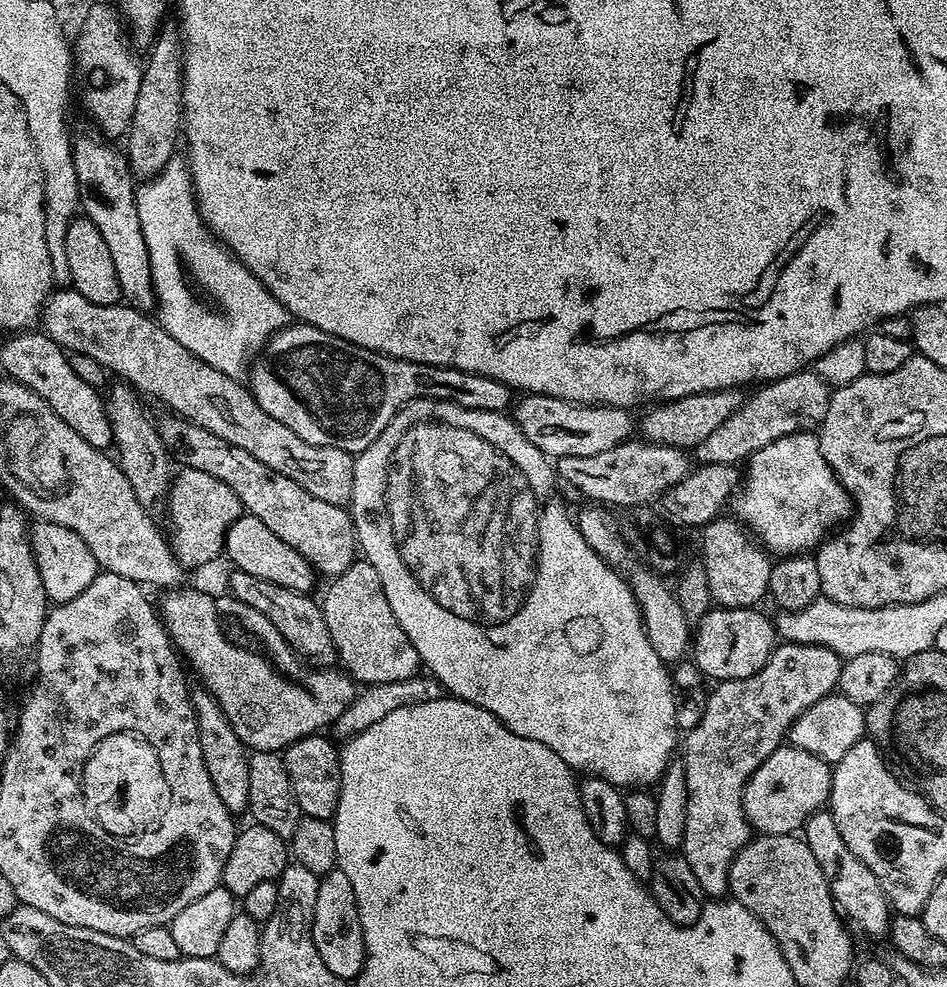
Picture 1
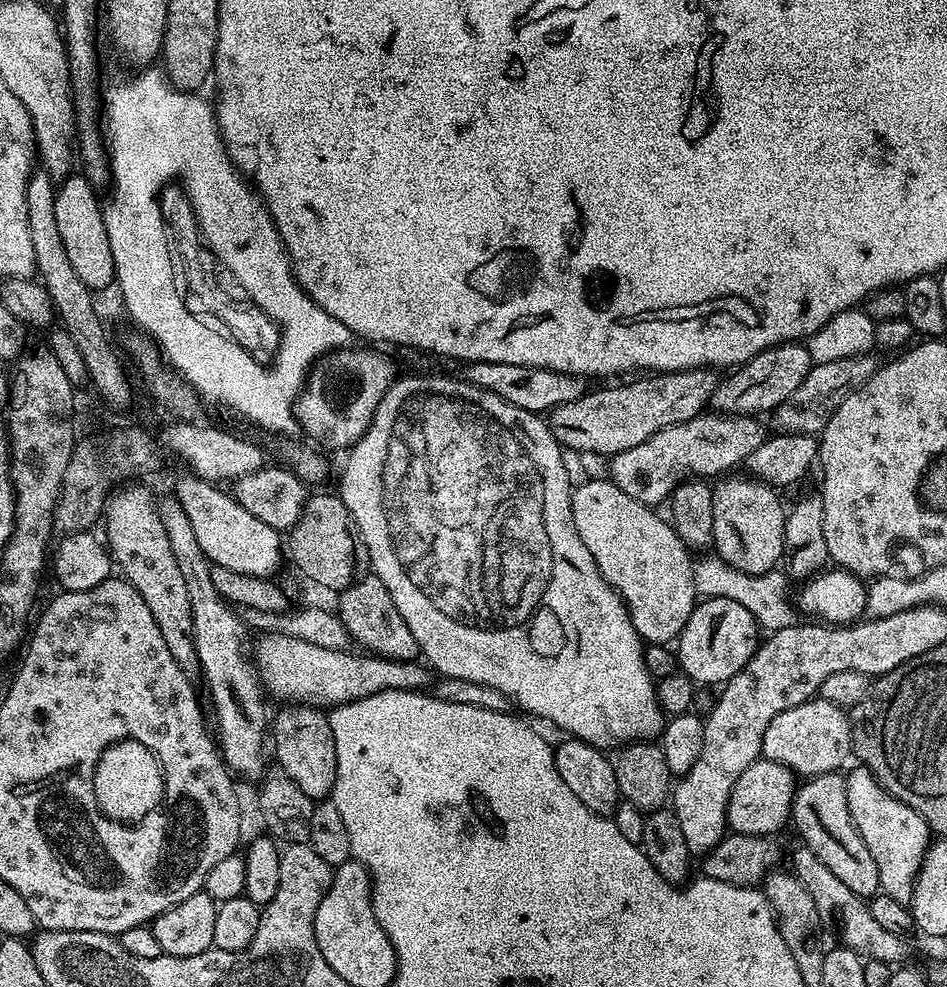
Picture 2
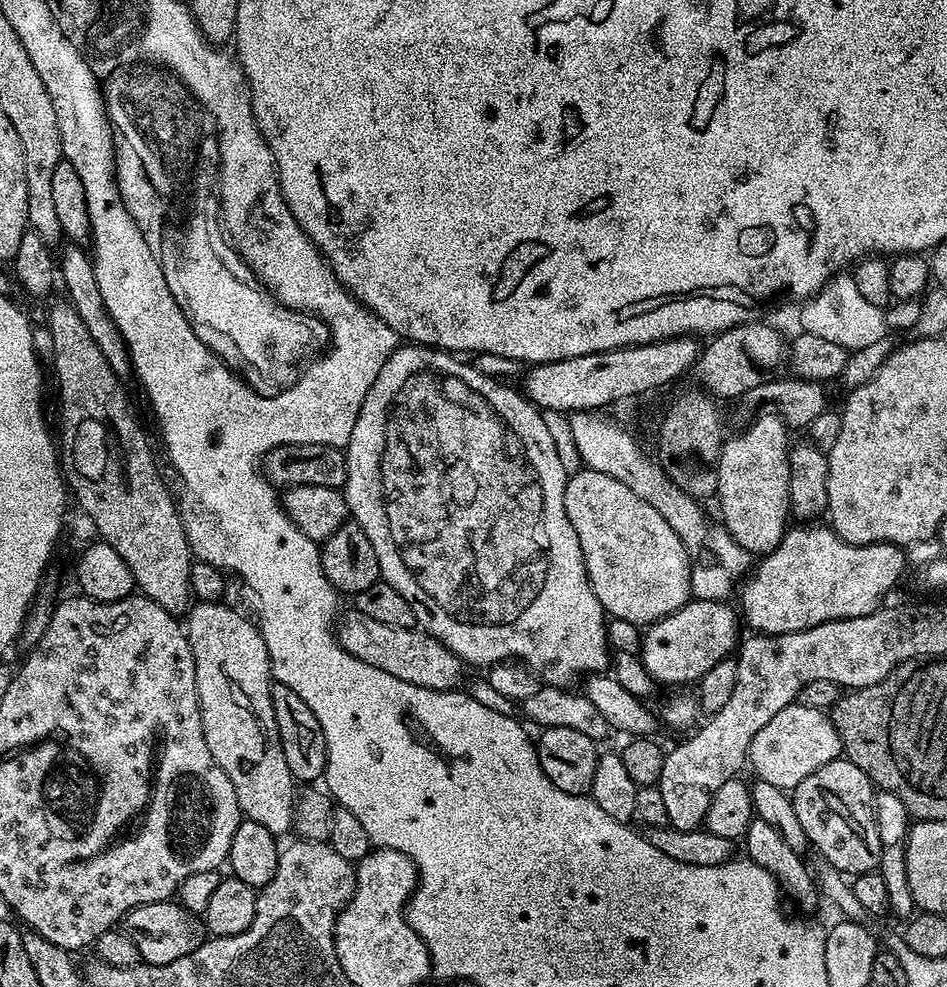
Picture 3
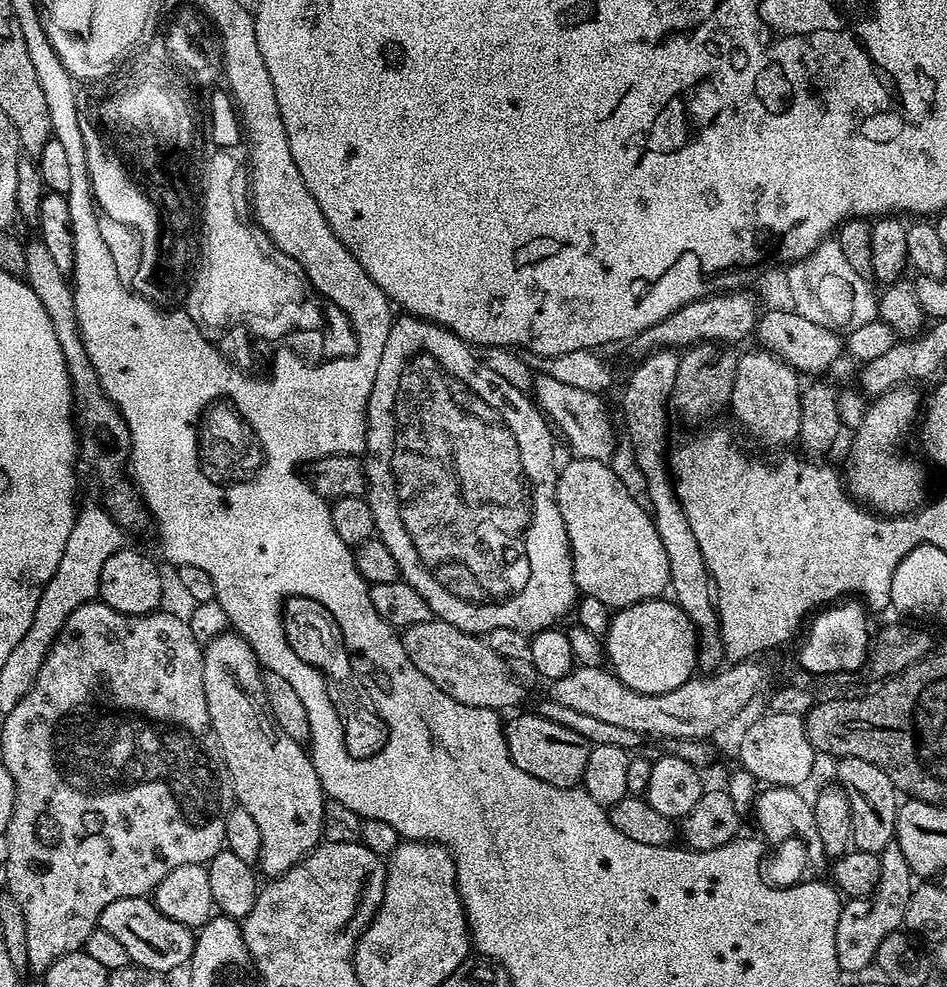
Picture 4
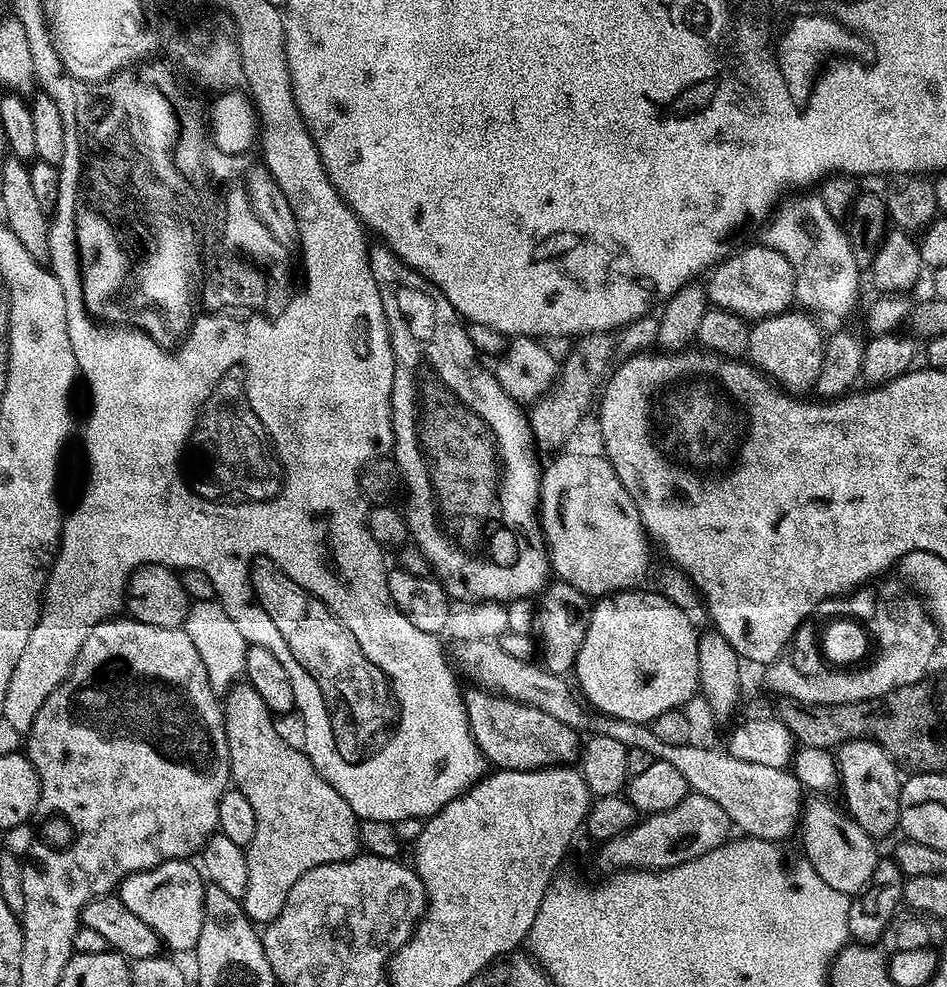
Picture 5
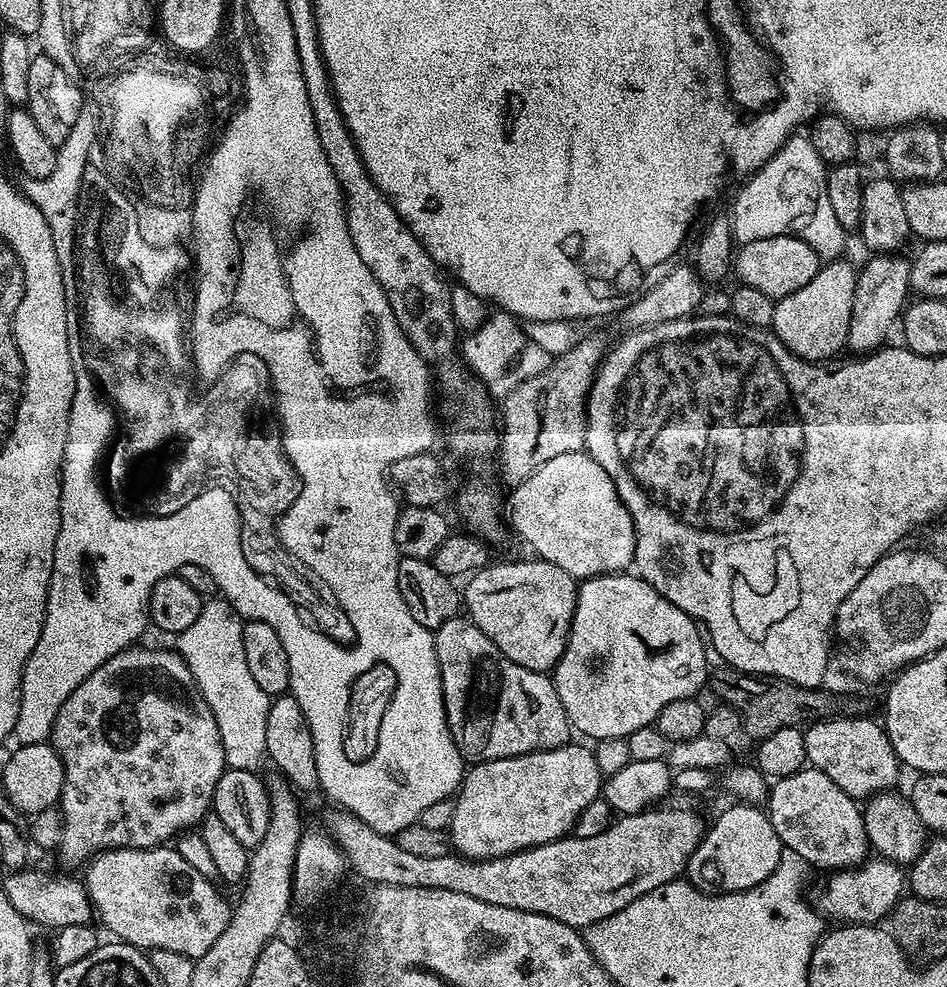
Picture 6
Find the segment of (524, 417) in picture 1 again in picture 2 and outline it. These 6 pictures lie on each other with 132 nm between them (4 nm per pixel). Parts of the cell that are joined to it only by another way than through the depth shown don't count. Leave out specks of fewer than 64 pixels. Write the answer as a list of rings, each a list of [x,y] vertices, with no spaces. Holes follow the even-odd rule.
[[[691,368],[685,372],[644,374],[629,380],[632,380],[629,384],[617,388],[587,391],[582,398],[547,413],[546,423],[561,449],[611,458],[622,450],[630,450],[630,446],[639,446],[646,438],[658,434],[658,430],[701,415],[709,407],[718,376],[710,368]]]

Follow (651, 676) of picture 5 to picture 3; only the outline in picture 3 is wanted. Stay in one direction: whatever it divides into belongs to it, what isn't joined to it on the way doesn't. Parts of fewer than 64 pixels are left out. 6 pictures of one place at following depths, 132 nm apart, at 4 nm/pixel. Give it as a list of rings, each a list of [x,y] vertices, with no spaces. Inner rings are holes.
[[[692,598],[674,614],[647,625],[642,636],[645,670],[664,684],[699,682],[715,664],[729,659],[737,651],[742,624],[737,609],[730,605],[723,600]]]

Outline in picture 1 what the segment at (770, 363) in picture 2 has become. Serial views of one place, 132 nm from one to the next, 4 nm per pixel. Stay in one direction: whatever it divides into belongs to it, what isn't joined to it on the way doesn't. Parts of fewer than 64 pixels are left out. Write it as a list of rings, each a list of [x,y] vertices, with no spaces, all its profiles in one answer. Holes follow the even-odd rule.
[[[727,388],[717,392],[699,392],[693,396],[683,396],[677,400],[669,400],[659,406],[652,406],[647,409],[644,417],[639,417],[638,432],[641,432],[645,441],[653,444],[665,444],[685,450],[699,449],[702,443],[734,410],[743,406],[746,399],[745,393],[738,388]]]

